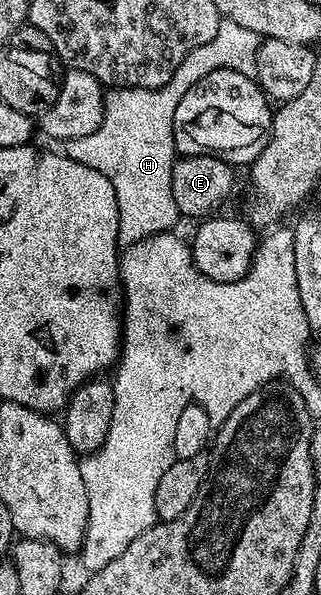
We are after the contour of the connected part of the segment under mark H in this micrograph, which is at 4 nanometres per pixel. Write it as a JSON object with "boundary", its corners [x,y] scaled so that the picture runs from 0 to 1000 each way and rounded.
{"boundary":[[[695,32],[673,59],[648,66],[636,79],[586,86],[573,106],[548,113],[536,133],[523,133],[505,148],[346,148],[327,158],[330,187],[312,213],[299,213],[287,227],[202,239],[199,255],[209,264],[237,267],[237,274],[262,274],[262,281],[312,287],[312,294],[349,308],[368,350],[371,413],[436,408],[436,402],[461,402],[489,392],[526,392],[545,383],[542,376],[561,371],[548,334],[536,334],[536,281],[548,269],[548,180],[561,180],[561,166],[586,160],[614,136],[676,116],[732,116],[791,129],[807,74],[798,52],[773,52],[773,45],[748,45],[748,39]]]}

